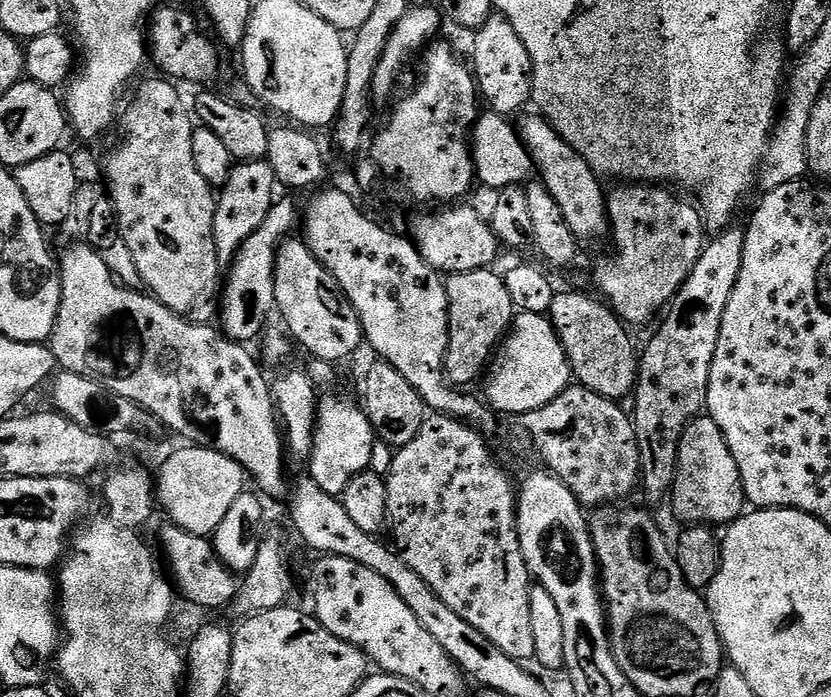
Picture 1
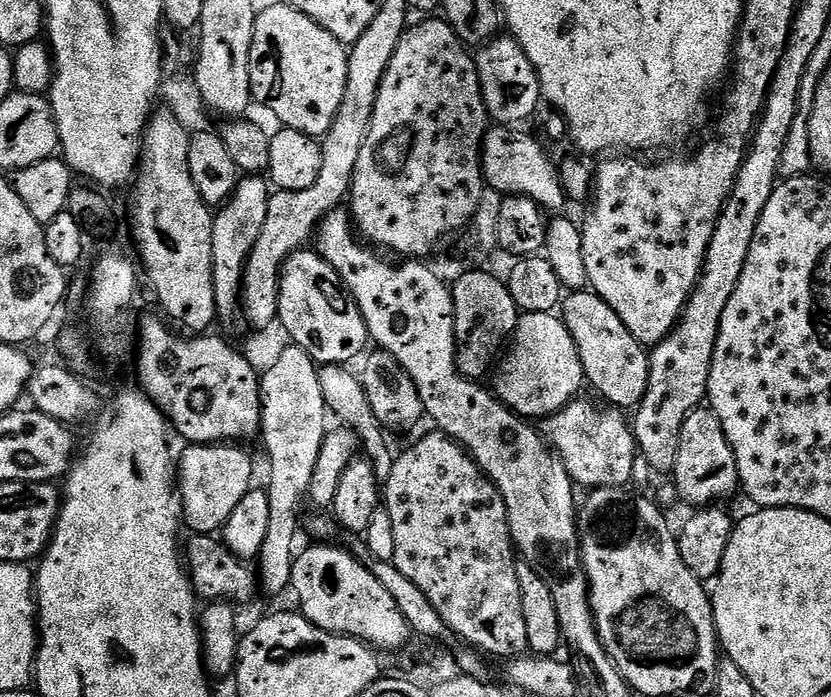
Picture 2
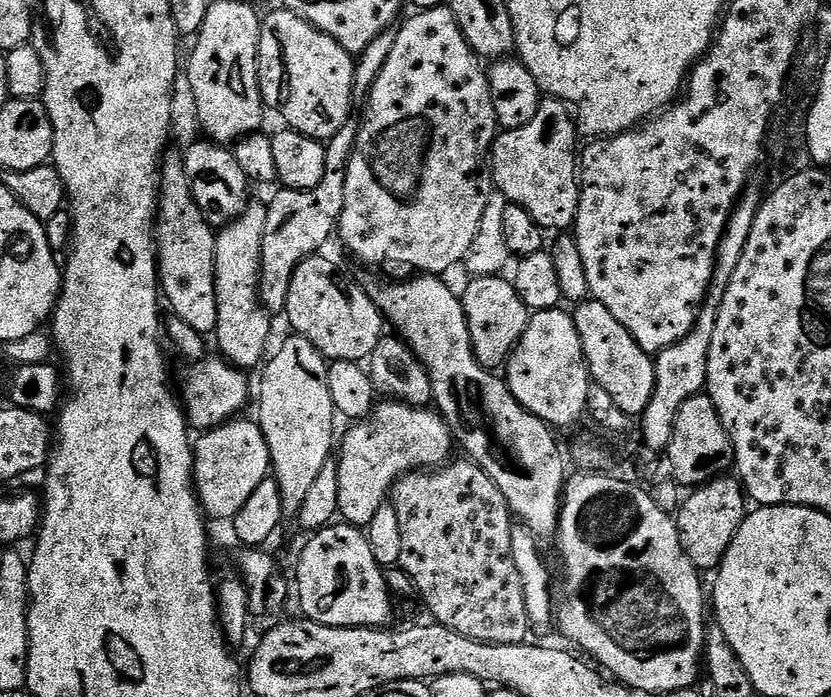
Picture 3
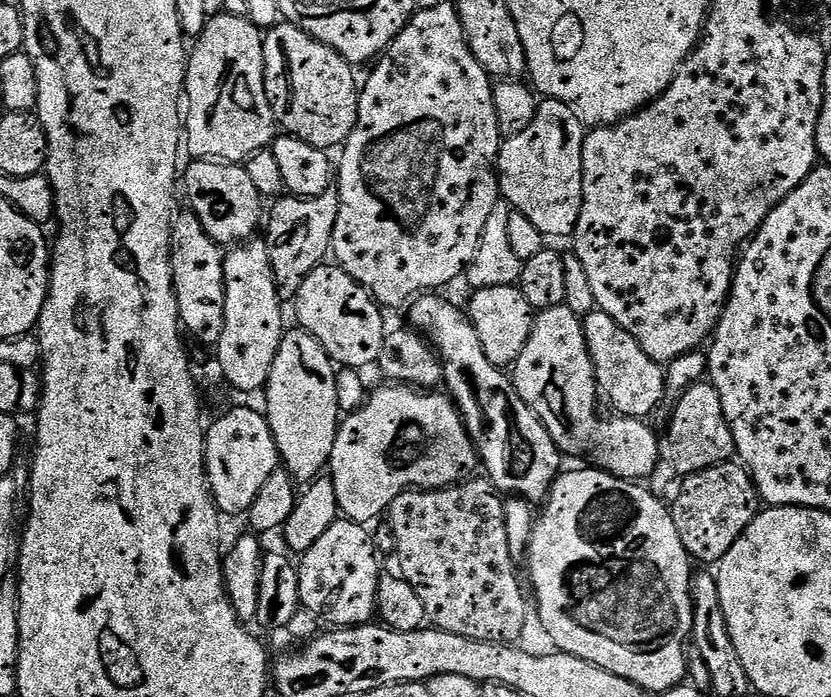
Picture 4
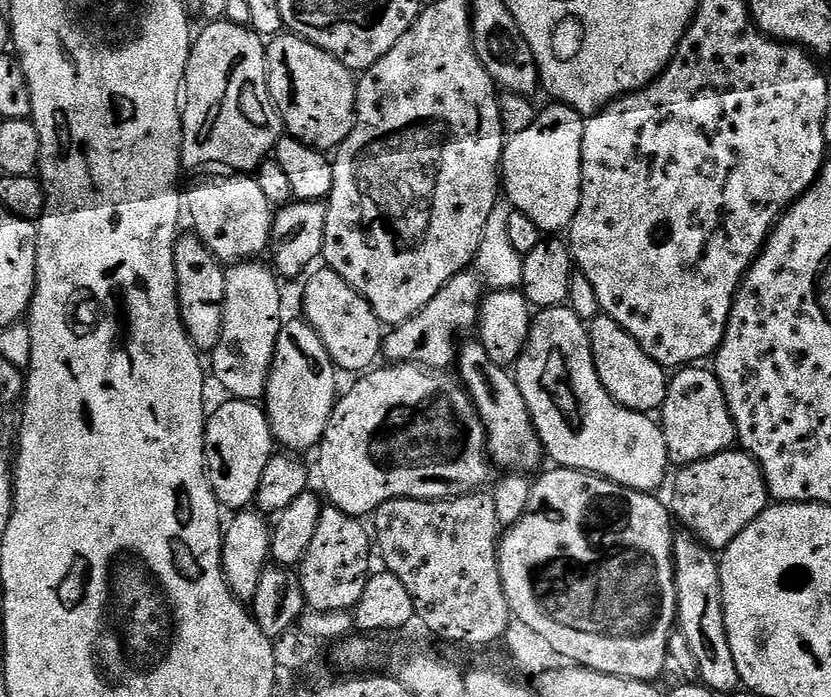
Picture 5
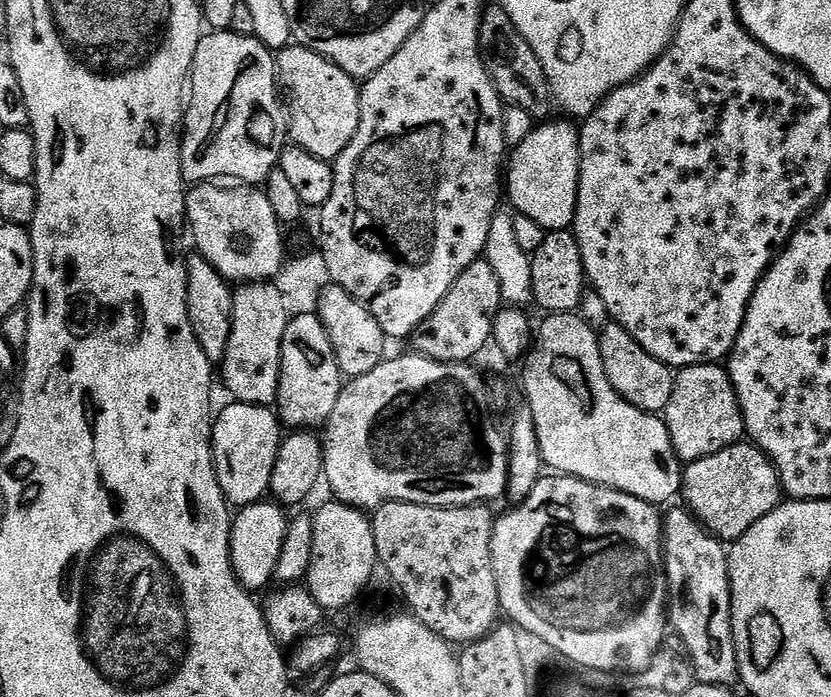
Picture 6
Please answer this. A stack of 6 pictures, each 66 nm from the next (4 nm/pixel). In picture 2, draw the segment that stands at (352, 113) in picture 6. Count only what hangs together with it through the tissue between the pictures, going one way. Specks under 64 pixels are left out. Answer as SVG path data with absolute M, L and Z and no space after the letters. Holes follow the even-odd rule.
M287 2L272 4L269 8L259 9L256 21L254 22L254 42L250 46L250 86L252 87L252 99L257 105L265 104L274 115L281 121L285 128L293 128L307 136L323 138L334 126L334 118L338 118L338 106L342 106L342 94L346 94L346 74L348 73L348 52L345 45L340 43L334 34L327 32L316 20L311 20L306 14L299 12L297 8L291 8Z

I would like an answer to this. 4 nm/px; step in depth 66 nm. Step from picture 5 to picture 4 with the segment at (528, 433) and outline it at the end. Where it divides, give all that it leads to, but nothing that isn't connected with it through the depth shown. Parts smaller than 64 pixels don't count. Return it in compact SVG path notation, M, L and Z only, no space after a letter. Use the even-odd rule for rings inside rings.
M421 294L411 301L407 312L409 320L407 323L415 331L427 337L432 347L436 349L441 364L444 365L443 387L447 395L451 396L452 403L460 409L460 417L464 419L472 445L476 448L479 463L488 471L485 472L487 479L491 480L501 493L524 497L529 502L543 501L551 490L552 483L562 471L561 450L552 441L546 426L534 414L534 410L526 406L526 402L512 383L509 373L503 368L496 368L494 362L486 358L486 353L482 350L482 342L478 342L478 330L474 330L465 309L455 308L450 301L443 300L440 294Z

